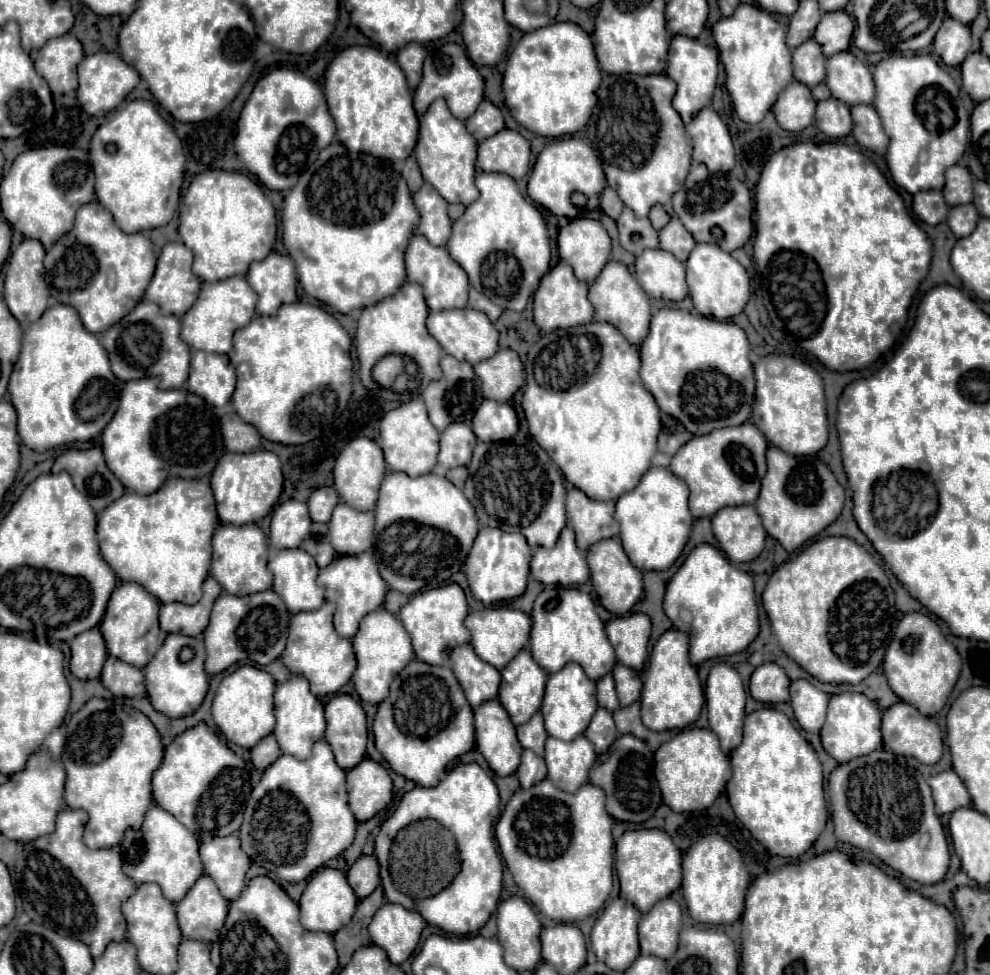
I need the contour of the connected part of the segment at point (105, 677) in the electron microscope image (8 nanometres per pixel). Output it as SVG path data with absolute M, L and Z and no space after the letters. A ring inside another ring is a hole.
M108 658L102 670L102 684L114 694L124 698L142 698L146 696L144 672L136 666L126 666L118 658Z

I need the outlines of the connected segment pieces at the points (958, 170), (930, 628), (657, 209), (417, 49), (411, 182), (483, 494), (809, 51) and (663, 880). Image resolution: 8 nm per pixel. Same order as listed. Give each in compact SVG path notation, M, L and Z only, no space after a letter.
M950 166L946 170L946 184L944 184L944 198L950 206L970 204L972 202L972 176L964 166Z
M910 612L894 630L894 638L884 658L884 674L898 698L910 702L920 714L934 716L944 708L960 676L960 654L954 644L944 638L940 626L932 618L920 612Z
M654 206L654 208L650 210L650 222L652 222L652 226L654 226L656 230L662 230L662 228L670 222L670 214L666 212L664 206Z
M412 42L410 46L404 46L398 54L396 54L396 62L402 66L406 78L408 78L408 86L412 90L416 90L416 86L422 80L422 62L426 58L426 50L422 44Z
M412 156L404 162L402 176L406 178L406 182L408 182L408 186L410 186L410 190L412 190L412 192L416 192L416 190L424 184L422 174L420 174L420 170L418 170L418 164L416 164L416 160L414 160Z
M516 434L514 438L502 442L492 442L492 444L478 442L468 470L470 470L470 478L464 484L464 494L466 498L470 498L482 526L500 528L504 532L520 532L528 538L528 544L532 548L554 546L560 530L566 526L564 476L558 470L558 466L550 460L550 456L532 438Z
M806 40L792 52L792 66L794 78L810 88L820 84L826 76L826 56L814 40Z
M628 830L616 842L616 874L620 880L620 896L646 914L658 900L680 888L682 854L664 830Z

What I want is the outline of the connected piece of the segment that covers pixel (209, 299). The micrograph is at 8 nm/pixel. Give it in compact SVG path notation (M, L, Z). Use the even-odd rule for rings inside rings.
M244 276L204 284L198 302L194 302L194 306L182 316L182 340L194 350L226 354L232 350L234 332L238 328L244 328L252 320L254 312L256 312L256 294Z

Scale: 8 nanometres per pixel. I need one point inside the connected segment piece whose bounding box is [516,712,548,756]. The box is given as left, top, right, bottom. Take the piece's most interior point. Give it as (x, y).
(532, 735)

